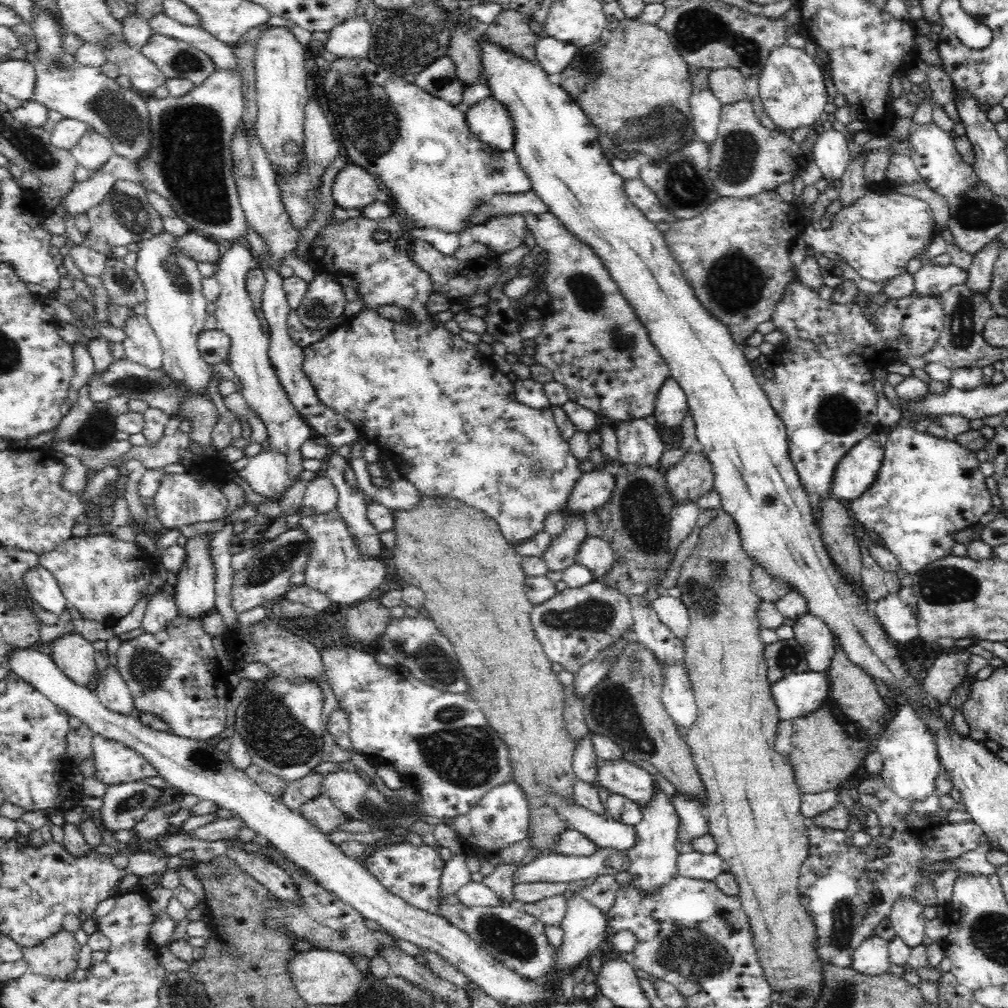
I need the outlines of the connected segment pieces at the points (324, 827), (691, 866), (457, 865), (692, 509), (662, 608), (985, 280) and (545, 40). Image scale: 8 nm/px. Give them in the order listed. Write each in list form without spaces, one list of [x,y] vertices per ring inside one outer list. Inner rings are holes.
[[[324,794],[305,802],[300,807],[299,813],[327,835],[334,832],[340,824],[346,824],[349,821],[347,814],[336,807],[332,799]]]
[[[685,850],[676,860],[677,873],[686,878],[714,880],[722,872],[722,857],[714,854],[702,854],[694,850]]]
[[[463,850],[453,853],[445,862],[440,879],[440,897],[446,901],[447,897],[456,894],[459,888],[471,881],[471,873],[466,867],[467,854]]]
[[[696,501],[677,502],[671,510],[667,553],[676,554],[680,543],[692,532],[696,526],[696,519],[702,510],[696,505]]]
[[[660,595],[650,605],[653,607],[654,613],[660,618],[660,621],[665,626],[668,626],[678,639],[684,641],[689,634],[691,621],[687,606],[681,599],[669,595]]]
[[[994,238],[990,244],[980,248],[973,255],[972,264],[968,269],[968,278],[965,282],[968,289],[972,292],[988,292],[991,286],[995,260],[1005,246],[1006,244]]]
[[[540,35],[535,44],[535,60],[549,75],[562,72],[578,48],[573,44]]]

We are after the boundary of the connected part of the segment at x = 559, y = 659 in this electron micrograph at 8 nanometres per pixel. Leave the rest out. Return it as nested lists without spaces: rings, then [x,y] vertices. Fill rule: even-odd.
[[[594,580],[579,587],[567,586],[533,608],[530,614],[532,624],[547,658],[552,663],[560,663],[563,670],[568,670],[574,676],[590,660],[594,660],[598,652],[610,648],[633,631],[634,617],[628,597],[601,580]]]

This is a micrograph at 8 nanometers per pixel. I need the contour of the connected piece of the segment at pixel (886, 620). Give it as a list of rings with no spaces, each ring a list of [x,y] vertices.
[[[890,593],[873,603],[878,621],[891,641],[910,642],[919,636],[915,610],[909,607],[897,593]]]

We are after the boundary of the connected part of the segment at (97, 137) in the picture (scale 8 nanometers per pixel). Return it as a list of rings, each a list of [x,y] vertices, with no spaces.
[[[95,131],[86,132],[69,152],[77,166],[92,172],[107,164],[115,154],[109,138]]]

